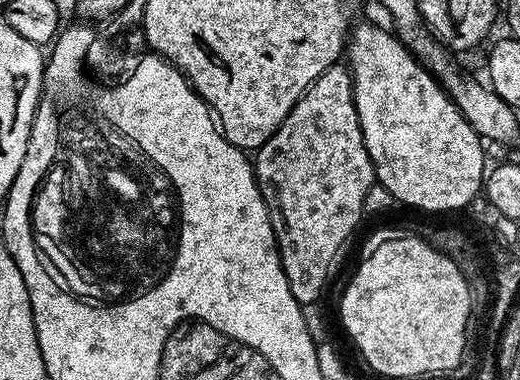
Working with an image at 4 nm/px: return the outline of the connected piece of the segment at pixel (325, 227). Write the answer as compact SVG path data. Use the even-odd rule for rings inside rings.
M337 63L322 71L322 75L314 79L312 88L297 99L274 135L255 150L254 172L256 185L268 208L276 247L280 251L280 262L290 283L290 295L294 295L294 299L302 307L315 305L324 293L324 284L328 281L328 272L332 269L336 252L355 231L360 216L366 210L368 195L374 188L372 160L364 146L364 136L352 94L352 75L343 64ZM328 93L341 93L344 97L331 97Z

